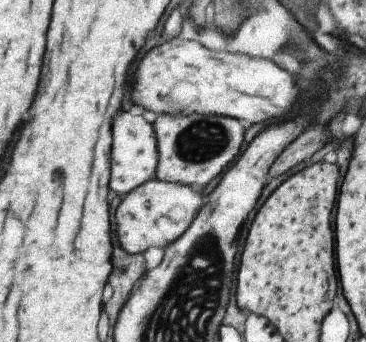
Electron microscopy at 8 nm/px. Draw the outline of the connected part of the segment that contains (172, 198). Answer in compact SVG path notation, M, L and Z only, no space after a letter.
M155 178L145 181L125 195L113 214L117 242L127 254L141 254L151 246L163 248L185 232L203 202L205 197L202 196L201 189L164 183Z

